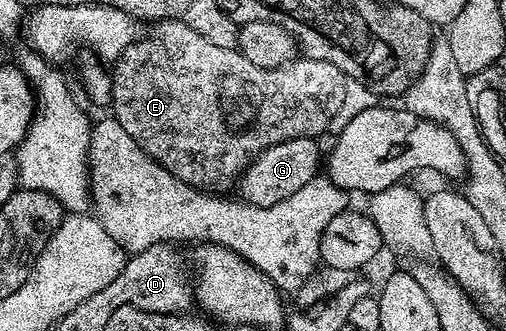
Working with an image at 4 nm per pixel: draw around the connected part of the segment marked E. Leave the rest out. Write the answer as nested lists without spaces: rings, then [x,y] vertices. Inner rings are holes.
[[[160,20],[154,25],[155,32],[140,35],[131,45],[119,56],[113,66],[111,76],[111,102],[109,105],[113,117],[125,128],[126,133],[134,141],[138,142],[141,149],[147,151],[161,167],[172,172],[181,182],[191,184],[192,187],[202,190],[223,190],[230,180],[238,181],[243,171],[253,162],[253,158],[261,155],[269,146],[277,146],[277,142],[292,140],[298,136],[309,136],[312,138],[322,137],[322,132],[332,127],[337,110],[341,110],[341,102],[345,102],[345,86],[348,77],[344,69],[338,68],[338,63],[327,60],[302,60],[296,58],[290,64],[282,64],[280,68],[262,68],[253,66],[249,58],[245,58],[235,48],[222,48],[213,46],[209,38],[201,38],[197,30],[185,26],[180,20]]]

